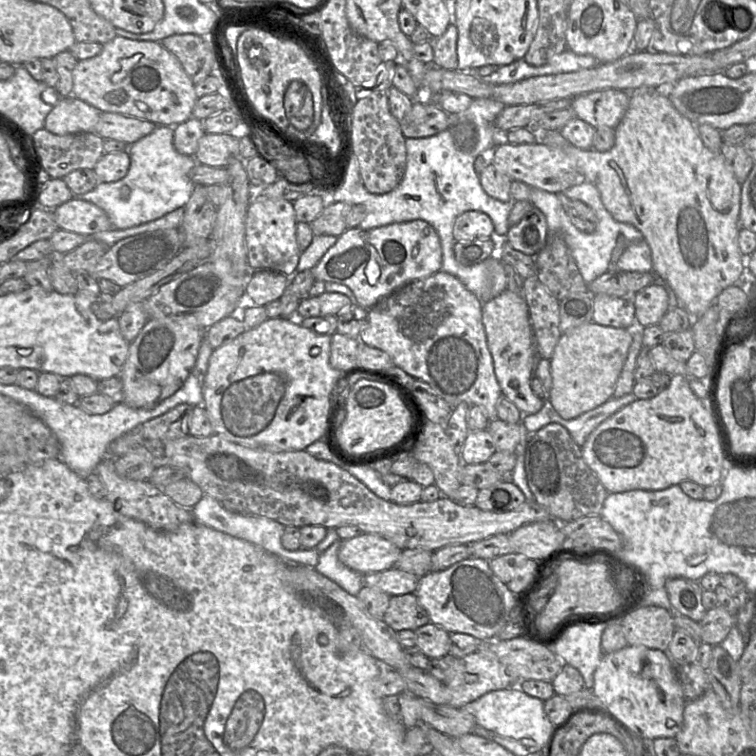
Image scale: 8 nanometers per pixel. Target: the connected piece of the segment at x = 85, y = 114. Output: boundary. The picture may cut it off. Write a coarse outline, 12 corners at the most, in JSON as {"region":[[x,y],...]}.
{"region":[[62,97],[44,128],[56,135],[95,133],[101,113]]}

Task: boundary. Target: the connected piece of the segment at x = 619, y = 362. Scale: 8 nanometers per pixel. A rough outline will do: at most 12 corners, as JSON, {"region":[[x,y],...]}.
{"region":[[631,329],[560,336],[549,400],[575,419],[613,397]]}

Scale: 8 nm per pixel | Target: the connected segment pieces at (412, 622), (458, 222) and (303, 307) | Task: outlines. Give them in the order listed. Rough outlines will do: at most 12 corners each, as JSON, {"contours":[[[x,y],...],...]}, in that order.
{"contours":[[[415,593],[391,596],[383,621],[394,631],[430,622]],[[466,211],[455,219],[457,242],[487,240],[492,220],[481,211]],[[337,292],[302,298],[303,318],[338,315],[351,305]]]}

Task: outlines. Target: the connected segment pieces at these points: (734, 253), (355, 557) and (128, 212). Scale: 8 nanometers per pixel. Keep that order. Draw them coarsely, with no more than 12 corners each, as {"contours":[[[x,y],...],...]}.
{"contours":[[[656,91],[606,152],[535,132],[693,318],[747,287],[741,183]],[[371,533],[342,540],[339,561],[362,575],[392,568],[401,549]],[[176,126],[128,145],[116,182],[75,196],[114,227],[88,238],[110,247],[180,227],[195,185],[194,156]]]}

